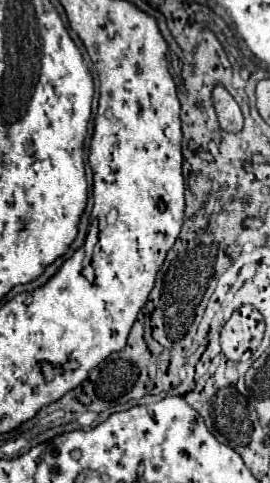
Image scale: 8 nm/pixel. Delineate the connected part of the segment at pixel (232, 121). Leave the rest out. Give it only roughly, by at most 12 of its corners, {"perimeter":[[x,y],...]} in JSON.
{"perimeter":[[223,86],[213,90],[221,128],[239,132],[241,110]]}

